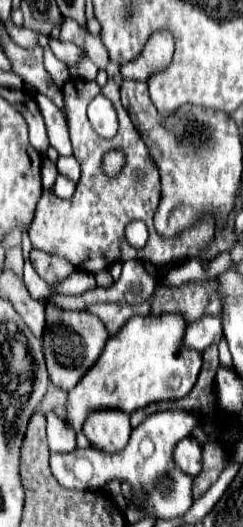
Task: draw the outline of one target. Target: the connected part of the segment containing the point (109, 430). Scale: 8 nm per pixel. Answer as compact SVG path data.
M96 410L86 418L82 432L96 450L118 452L128 444L132 428L128 414L120 410Z

